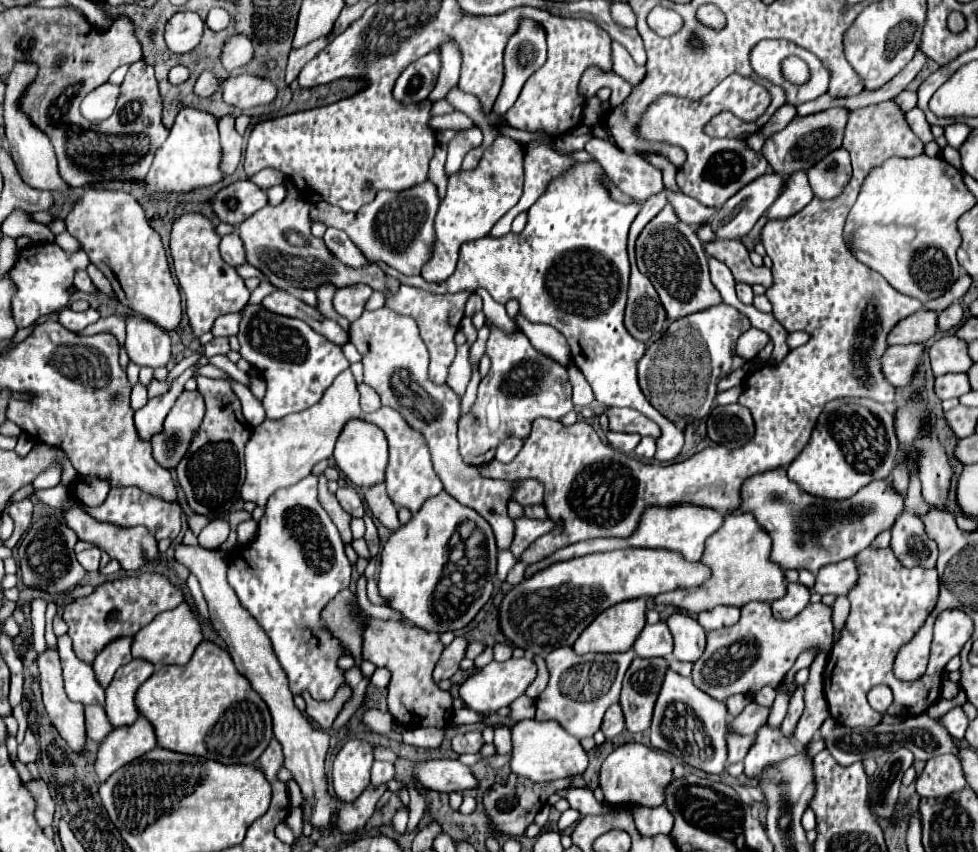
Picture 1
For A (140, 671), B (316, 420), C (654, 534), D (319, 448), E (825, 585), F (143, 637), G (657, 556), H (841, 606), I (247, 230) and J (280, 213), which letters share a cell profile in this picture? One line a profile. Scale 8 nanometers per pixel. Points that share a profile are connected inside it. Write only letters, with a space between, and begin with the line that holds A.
A
B D
C
E
F
G
H
I J

